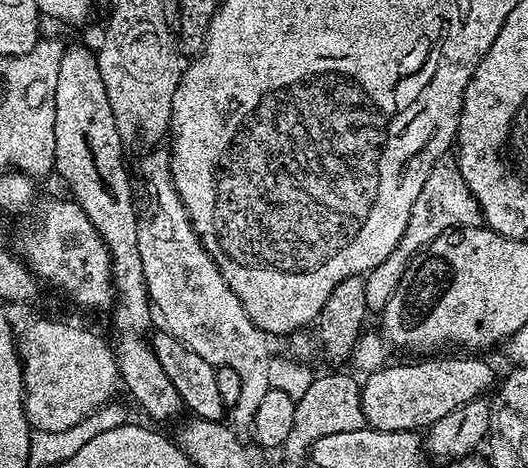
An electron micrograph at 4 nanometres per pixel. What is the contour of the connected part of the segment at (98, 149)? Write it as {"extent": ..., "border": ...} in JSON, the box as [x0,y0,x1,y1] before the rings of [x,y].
{"extent":[54,46,184,423],"border":[[[69,46],[63,49],[60,56],[60,72],[56,72],[56,92],[54,93],[54,170],[56,174],[66,181],[66,186],[70,189],[69,197],[78,203],[78,206],[84,212],[84,216],[88,216],[88,220],[92,224],[92,228],[96,228],[96,232],[104,240],[104,244],[110,253],[110,276],[112,279],[112,290],[116,295],[116,301],[112,307],[112,315],[114,314],[114,342],[112,338],[112,349],[114,359],[118,361],[118,375],[121,385],[138,401],[138,406],[150,418],[155,418],[158,422],[173,423],[179,417],[178,413],[183,413],[184,407],[180,400],[180,392],[176,392],[176,387],[172,384],[172,380],[168,380],[168,376],[164,373],[164,368],[160,368],[160,360],[156,360],[156,352],[153,345],[148,341],[150,330],[150,314],[152,315],[152,303],[150,301],[150,293],[146,287],[144,280],[144,264],[140,260],[140,244],[138,243],[138,219],[139,211],[134,211],[134,190],[130,187],[130,174],[126,171],[126,162],[122,159],[122,149],[124,143],[120,132],[116,128],[116,116],[112,116],[112,104],[108,104],[108,88],[104,88],[104,76],[100,76],[100,68],[98,67],[98,55],[93,49],[89,50],[86,46]]]}

